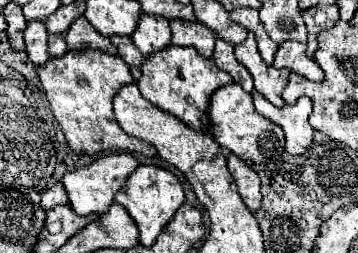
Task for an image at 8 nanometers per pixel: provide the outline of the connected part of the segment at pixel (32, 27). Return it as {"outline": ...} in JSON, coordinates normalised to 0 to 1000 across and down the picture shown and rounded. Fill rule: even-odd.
{"outline":[[[78,87],[67,119],[67,166],[73,166],[73,213],[101,261],[123,261],[134,245],[134,134],[123,111],[123,87]]]}

